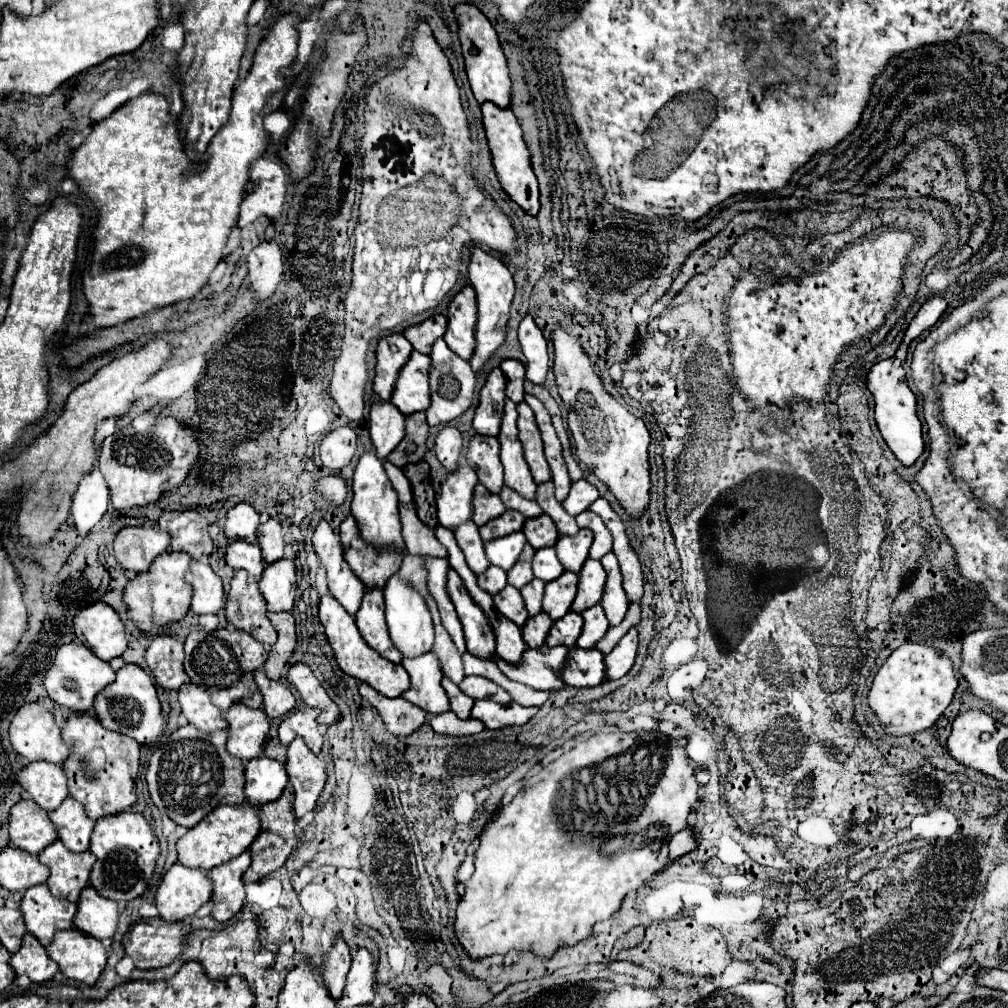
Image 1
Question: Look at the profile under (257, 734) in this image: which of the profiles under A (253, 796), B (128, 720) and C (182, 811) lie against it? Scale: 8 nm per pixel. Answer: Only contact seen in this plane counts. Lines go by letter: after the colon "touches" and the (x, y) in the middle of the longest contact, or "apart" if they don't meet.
A: touches (254, 758)
B: apart
C: touches (228, 750)

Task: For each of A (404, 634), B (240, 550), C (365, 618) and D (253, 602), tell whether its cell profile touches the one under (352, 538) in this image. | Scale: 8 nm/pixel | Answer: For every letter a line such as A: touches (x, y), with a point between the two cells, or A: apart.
A: touches (389, 580)
B: apart
C: touches (374, 588)
D: apart

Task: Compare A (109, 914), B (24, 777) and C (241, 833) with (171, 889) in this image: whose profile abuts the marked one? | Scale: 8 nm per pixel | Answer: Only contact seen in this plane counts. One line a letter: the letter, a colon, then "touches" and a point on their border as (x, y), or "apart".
A: apart
B: apart
C: touches (190, 867)

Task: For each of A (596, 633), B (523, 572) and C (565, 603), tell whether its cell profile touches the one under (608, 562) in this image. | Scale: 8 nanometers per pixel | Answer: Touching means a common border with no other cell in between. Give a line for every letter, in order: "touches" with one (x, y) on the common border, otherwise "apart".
A: touches (604, 614)
B: apart
C: apart

